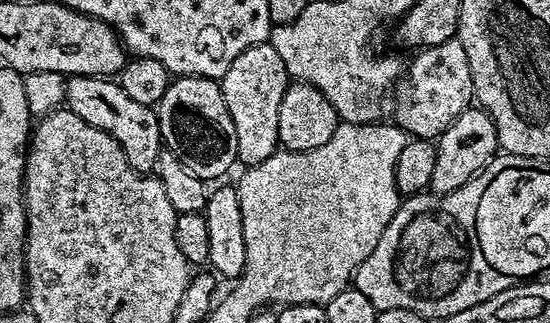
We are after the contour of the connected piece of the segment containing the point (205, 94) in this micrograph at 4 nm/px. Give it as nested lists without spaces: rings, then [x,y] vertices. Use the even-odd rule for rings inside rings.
[[[179,76],[170,79],[167,94],[155,105],[159,118],[159,130],[164,147],[171,151],[197,177],[213,182],[232,164],[238,163],[235,122],[231,122],[231,110],[223,98],[218,81],[206,76]]]

